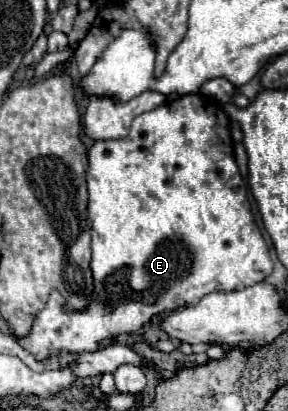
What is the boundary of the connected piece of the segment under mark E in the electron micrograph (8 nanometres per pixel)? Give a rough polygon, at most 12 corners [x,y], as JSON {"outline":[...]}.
{"outline":[[222,104],[88,152],[94,298],[38,358],[272,274]]}

